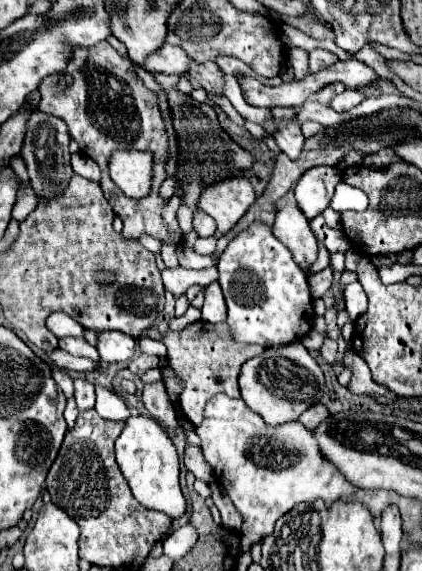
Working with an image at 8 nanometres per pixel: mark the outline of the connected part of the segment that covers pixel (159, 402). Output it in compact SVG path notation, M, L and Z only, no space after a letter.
M163 381L145 383L141 399L143 399L147 411L151 413L151 417L157 419L163 427L167 427L167 429L175 429L177 427L175 409L173 409L173 403L171 403L171 399L167 395L167 389L165 389Z

